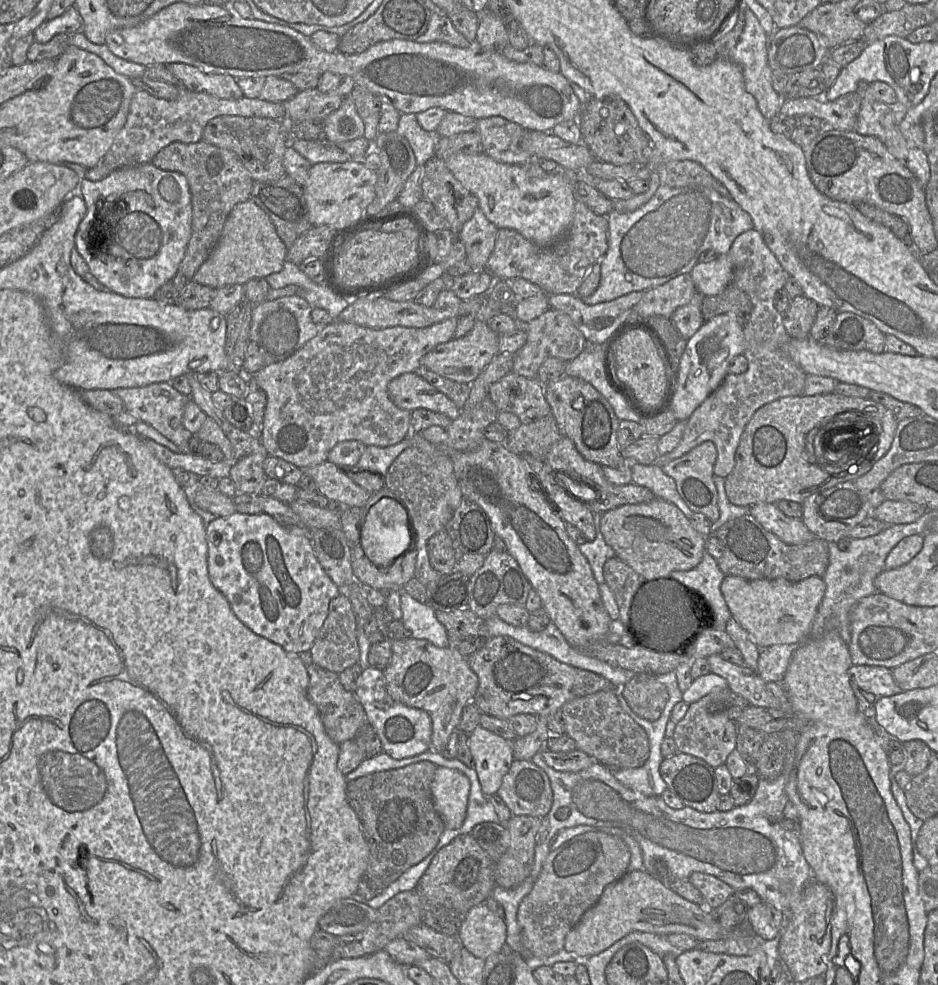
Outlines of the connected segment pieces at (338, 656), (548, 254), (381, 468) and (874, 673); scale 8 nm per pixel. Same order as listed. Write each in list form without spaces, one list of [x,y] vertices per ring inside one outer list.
[[[339,594],[330,601],[327,618],[309,651],[313,663],[335,673],[341,673],[359,662],[356,615],[349,598],[344,594]]]
[[[576,201],[571,226],[564,238],[550,248],[537,246],[516,230],[500,228],[486,270],[495,280],[526,279],[548,295],[576,294],[591,268],[603,260],[607,251],[607,216],[598,215],[583,202]]]
[[[410,435],[401,442],[388,446],[367,446],[356,467],[385,477],[390,465],[410,445]]]
[[[852,665],[847,673],[861,712],[874,707],[881,698],[902,691],[893,678],[892,670],[886,667]]]

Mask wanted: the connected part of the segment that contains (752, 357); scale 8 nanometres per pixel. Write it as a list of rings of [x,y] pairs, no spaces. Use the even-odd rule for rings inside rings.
[[[751,229],[751,230],[748,230],[744,233],[742,233],[742,234],[740,234],[734,240],[734,242],[731,246],[731,249],[729,250],[728,256],[729,256],[729,258],[732,262],[732,265],[733,265],[733,278],[732,278],[732,283],[731,284],[735,285],[739,289],[743,290],[749,296],[750,301],[752,303],[752,311],[751,311],[748,319],[744,322],[744,337],[745,337],[744,355],[745,355],[745,357],[747,358],[747,361],[748,361],[748,369],[746,370],[746,372],[740,373],[740,374],[727,374],[726,377],[724,378],[724,380],[722,381],[722,383],[700,404],[699,407],[696,408],[696,410],[688,418],[687,425],[685,427],[683,436],[682,436],[679,444],[677,445],[677,447],[673,451],[671,451],[670,453],[667,453],[667,454],[664,454],[664,455],[659,455],[658,459],[656,459],[656,462],[655,462],[656,465],[659,465],[660,467],[662,467],[666,463],[668,463],[672,460],[675,460],[677,458],[680,458],[684,454],[690,452],[696,446],[698,446],[698,445],[700,445],[700,444],[702,444],[706,441],[711,441],[715,444],[716,449],[717,449],[717,458],[716,458],[714,468],[713,468],[714,475],[724,477],[724,478],[726,478],[734,469],[736,450],[737,450],[738,445],[740,443],[742,433],[744,432],[744,429],[745,429],[746,425],[749,423],[749,421],[753,417],[754,413],[759,408],[764,406],[765,404],[768,404],[768,403],[770,403],[772,401],[775,401],[779,398],[788,397],[788,396],[803,395],[803,389],[804,389],[805,380],[806,380],[806,377],[807,377],[807,374],[795,362],[793,362],[786,354],[784,354],[782,352],[782,346],[784,344],[786,344],[787,342],[789,342],[790,339],[792,339],[792,337],[790,337],[790,335],[787,333],[787,331],[784,328],[783,314],[778,312],[775,308],[775,305],[774,305],[774,299],[775,299],[776,293],[779,290],[784,288],[786,282],[790,278],[790,275],[782,267],[782,265],[778,261],[777,257],[773,254],[773,252],[769,249],[769,247],[767,246],[767,244],[764,241],[762,235],[755,229]]]

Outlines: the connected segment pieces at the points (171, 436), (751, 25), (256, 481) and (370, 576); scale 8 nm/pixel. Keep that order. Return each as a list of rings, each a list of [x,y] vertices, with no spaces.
[[[158,382],[143,387],[112,390],[124,403],[125,410],[139,419],[132,429],[141,438],[149,438],[175,453],[189,453],[188,443],[192,433],[183,424],[184,408],[190,400],[177,391],[170,382]]]
[[[745,9],[745,27],[740,39],[730,55],[730,60],[742,68],[745,80],[745,88],[754,96],[762,115],[771,120],[775,117],[782,104],[782,97],[772,86],[772,69],[768,65],[767,52],[769,48],[769,36],[762,28],[759,20],[751,9]]]
[[[255,434],[255,449],[231,466],[229,477],[233,480],[237,493],[259,494],[265,478],[263,462],[268,456]]]
[[[410,519],[409,534],[411,544],[388,566],[374,564],[365,555],[361,545],[354,544],[351,547],[351,563],[355,581],[377,590],[384,588],[403,589],[403,586],[414,577],[417,559],[416,531]]]

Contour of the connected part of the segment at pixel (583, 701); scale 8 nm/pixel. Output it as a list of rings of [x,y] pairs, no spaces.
[[[615,689],[599,691],[566,702],[560,709],[565,734],[576,743],[576,750],[588,754],[612,770],[642,767],[649,757],[649,740],[639,726],[620,706]]]

